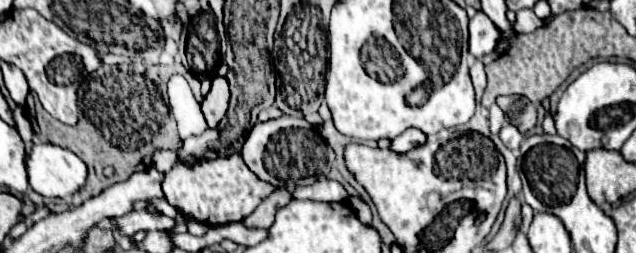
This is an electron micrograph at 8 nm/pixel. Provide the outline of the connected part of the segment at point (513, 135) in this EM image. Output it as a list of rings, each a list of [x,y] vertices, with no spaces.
[[[504,124],[502,130],[500,130],[500,140],[502,140],[510,150],[518,148],[520,142],[522,142],[522,138],[524,138],[524,136],[522,136],[512,124]]]

